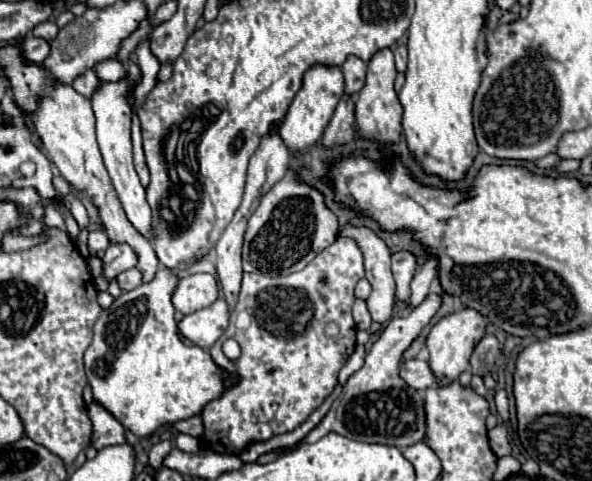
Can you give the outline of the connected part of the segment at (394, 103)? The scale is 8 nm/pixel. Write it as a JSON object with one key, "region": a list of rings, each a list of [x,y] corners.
{"region":[[[390,48],[378,50],[368,62],[366,84],[356,98],[356,124],[358,124],[360,136],[376,138],[380,142],[398,142],[400,140],[404,110],[402,110],[402,104],[394,90],[394,80],[396,80],[396,68],[394,68],[392,50]]]}

